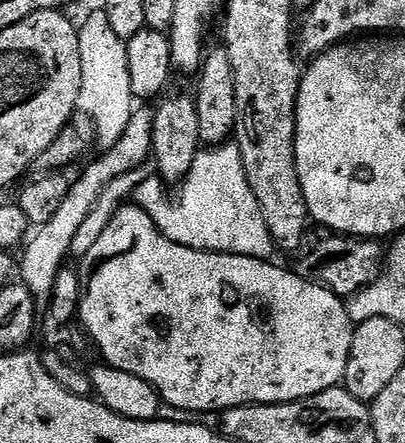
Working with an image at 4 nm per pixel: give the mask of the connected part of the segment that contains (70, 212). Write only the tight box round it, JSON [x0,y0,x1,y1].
[19,108,153,310]

